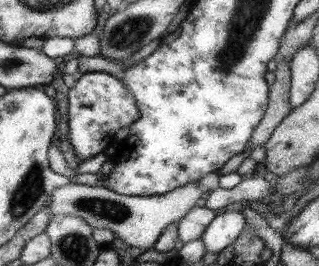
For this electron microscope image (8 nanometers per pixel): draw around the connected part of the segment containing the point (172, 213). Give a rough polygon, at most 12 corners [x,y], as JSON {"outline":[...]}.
{"outline":[[70,182],[46,203],[130,247],[152,249],[202,197],[199,182],[164,195],[120,195]]}

